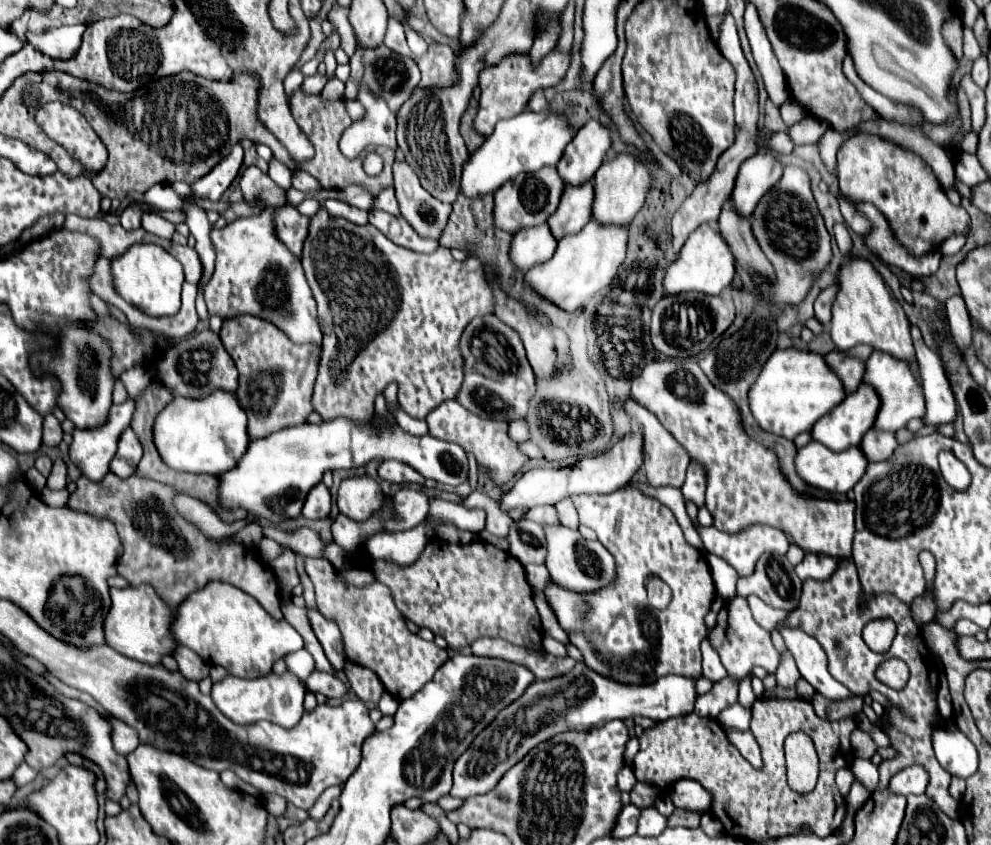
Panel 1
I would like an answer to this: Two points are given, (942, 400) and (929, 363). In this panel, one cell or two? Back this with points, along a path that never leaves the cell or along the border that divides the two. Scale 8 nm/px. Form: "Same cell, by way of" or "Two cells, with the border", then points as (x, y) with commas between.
Same cell, by way of (939, 403)

